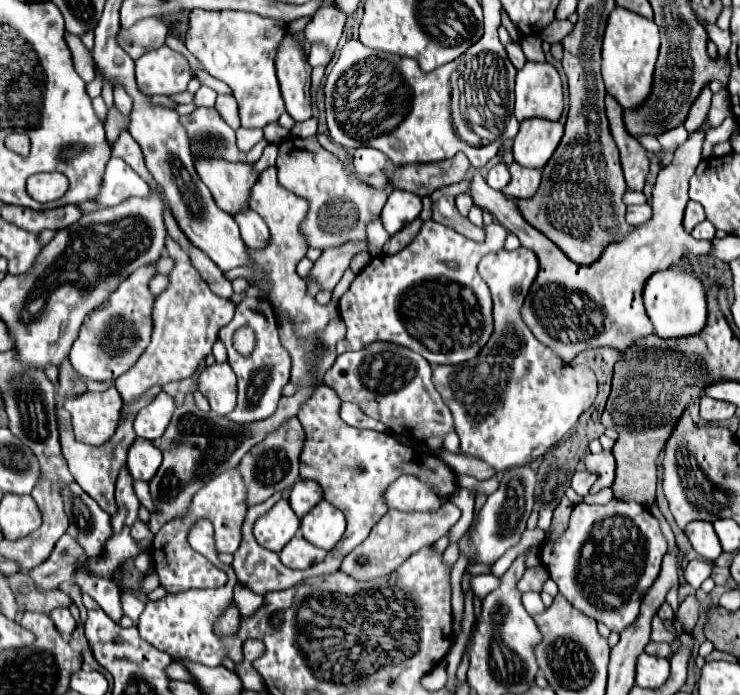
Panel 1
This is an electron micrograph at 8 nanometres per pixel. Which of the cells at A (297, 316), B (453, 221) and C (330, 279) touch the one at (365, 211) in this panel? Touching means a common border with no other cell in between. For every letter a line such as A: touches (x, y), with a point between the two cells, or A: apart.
A: touches (299, 197)
B: apart
C: touches (344, 243)

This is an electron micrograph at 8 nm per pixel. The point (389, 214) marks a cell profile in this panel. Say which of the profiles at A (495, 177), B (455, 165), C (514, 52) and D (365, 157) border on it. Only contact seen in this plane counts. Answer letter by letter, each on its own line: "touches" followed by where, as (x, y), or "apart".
A: apart
B: touches (407, 191)
C: apart
D: apart

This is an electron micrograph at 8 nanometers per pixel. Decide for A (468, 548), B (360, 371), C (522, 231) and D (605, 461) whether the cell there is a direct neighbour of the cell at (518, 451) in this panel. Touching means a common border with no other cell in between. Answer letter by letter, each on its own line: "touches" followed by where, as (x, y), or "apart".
A: touches (516, 466)
B: touches (442, 399)
C: touches (523, 304)
D: apart

